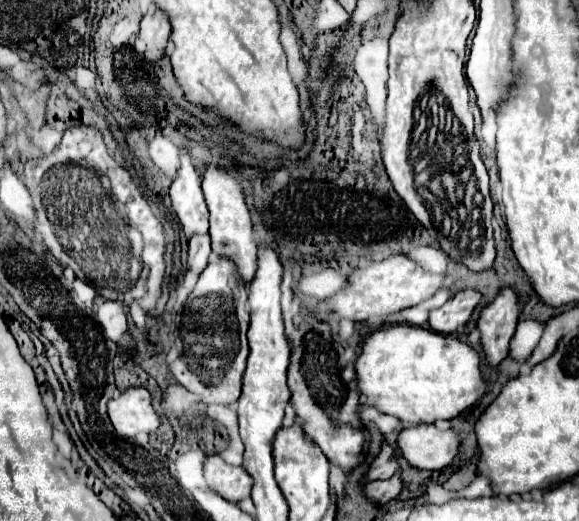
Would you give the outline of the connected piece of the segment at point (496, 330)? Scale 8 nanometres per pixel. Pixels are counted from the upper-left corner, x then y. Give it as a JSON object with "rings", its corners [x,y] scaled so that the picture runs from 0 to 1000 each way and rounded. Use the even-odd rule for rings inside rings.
{"rings":[[[870,553],[857,576],[832,595],[826,633],[843,702],[857,702],[877,683],[877,660],[888,645],[895,603],[895,568],[881,553]]]}

